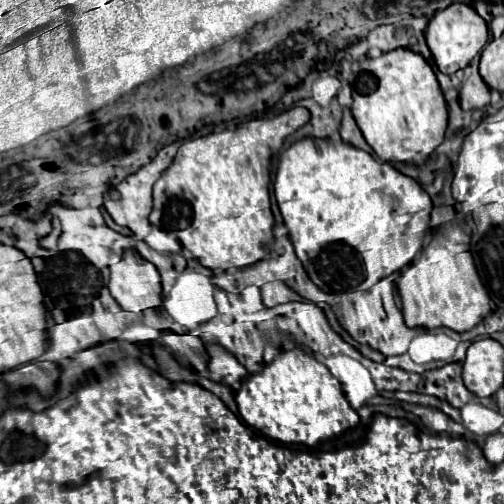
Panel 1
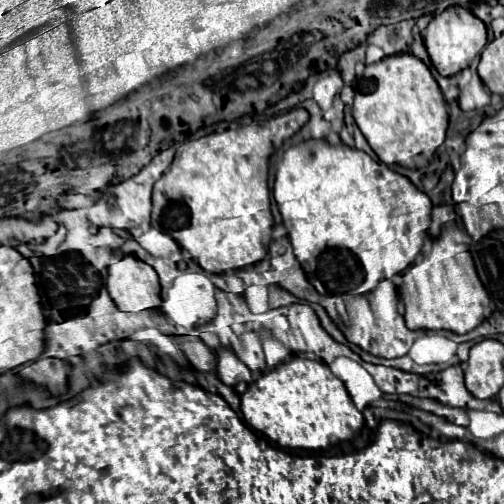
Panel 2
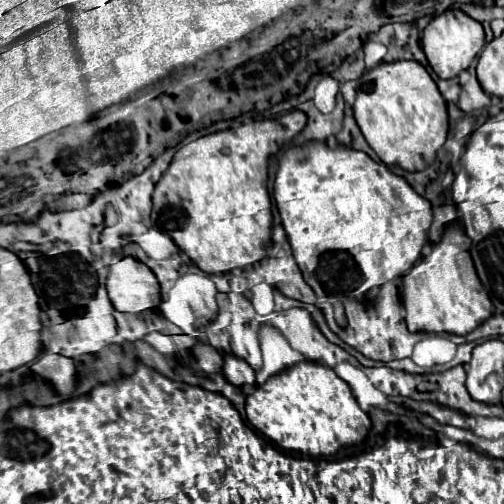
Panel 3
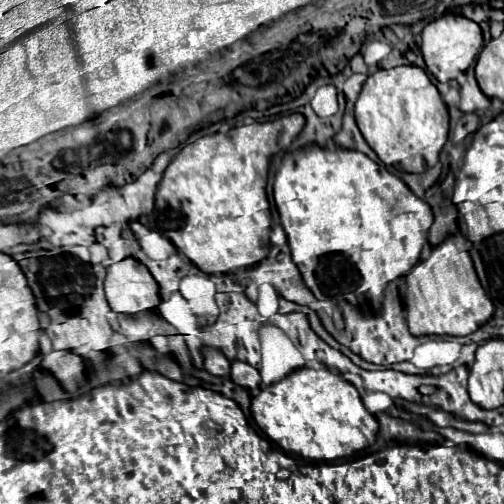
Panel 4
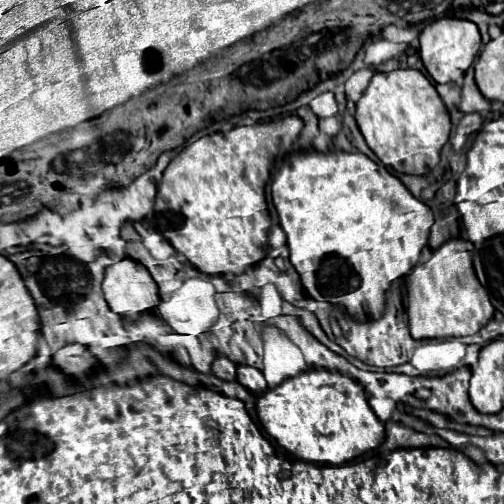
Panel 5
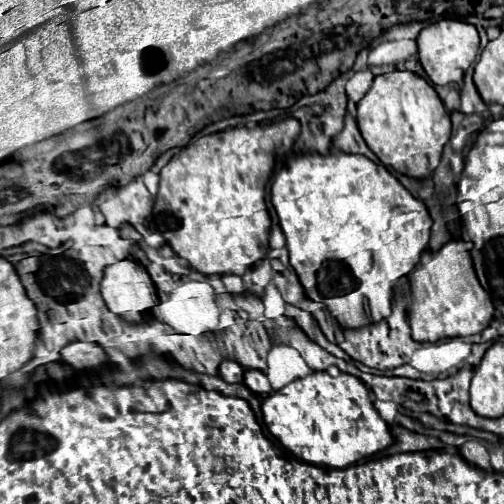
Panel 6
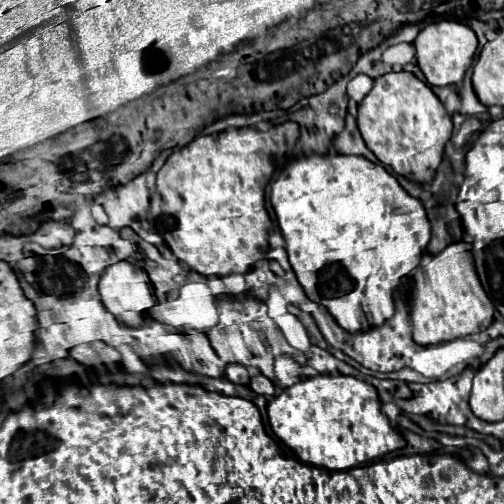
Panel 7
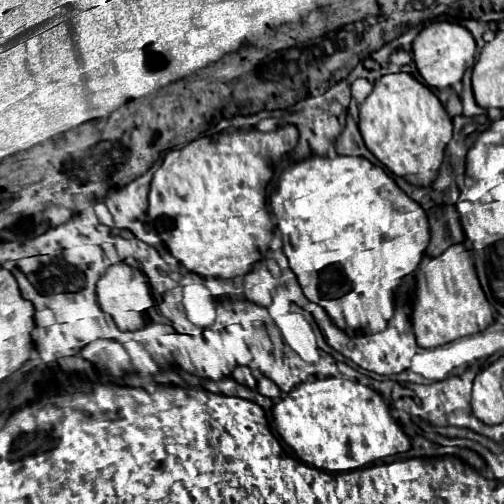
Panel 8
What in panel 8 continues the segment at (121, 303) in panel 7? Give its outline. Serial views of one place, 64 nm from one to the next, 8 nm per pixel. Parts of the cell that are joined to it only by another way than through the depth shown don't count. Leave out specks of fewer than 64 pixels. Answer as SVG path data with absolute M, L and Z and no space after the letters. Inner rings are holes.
M118 262L102 274L96 294L100 308L114 320L122 312L144 312L154 306L146 276L126 262Z

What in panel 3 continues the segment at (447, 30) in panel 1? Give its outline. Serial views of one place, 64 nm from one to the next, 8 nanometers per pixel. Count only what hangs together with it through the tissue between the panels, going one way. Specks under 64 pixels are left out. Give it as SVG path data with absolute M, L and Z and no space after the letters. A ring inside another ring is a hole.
M446 10L438 18L434 18L422 32L422 50L428 58L430 68L442 80L454 78L458 72L466 70L472 64L472 60L480 54L484 44L486 44L484 30L480 26L480 22L466 16L462 10Z

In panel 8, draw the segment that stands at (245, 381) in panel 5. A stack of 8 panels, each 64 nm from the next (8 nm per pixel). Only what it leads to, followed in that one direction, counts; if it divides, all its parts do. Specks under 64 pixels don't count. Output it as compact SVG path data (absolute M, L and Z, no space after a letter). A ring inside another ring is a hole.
M260 378L258 380L258 392L262 394L262 396L268 396L268 398L272 398L272 400L278 400L280 398L280 388L272 382L272 380L268 380L268 378Z

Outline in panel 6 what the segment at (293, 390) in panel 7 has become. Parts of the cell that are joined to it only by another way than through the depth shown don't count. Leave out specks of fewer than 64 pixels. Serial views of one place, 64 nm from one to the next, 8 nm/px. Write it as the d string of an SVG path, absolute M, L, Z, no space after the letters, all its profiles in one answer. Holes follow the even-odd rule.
M314 372L272 392L262 402L262 414L268 430L298 460L328 468L348 468L362 458L386 450L394 438L388 424L374 408L368 386L350 374Z

